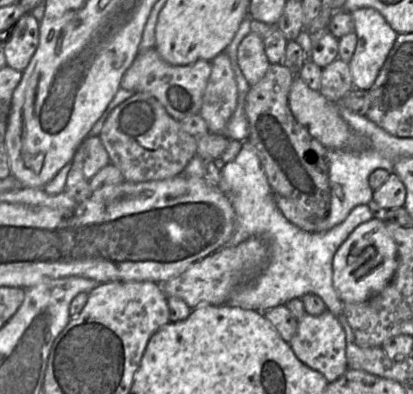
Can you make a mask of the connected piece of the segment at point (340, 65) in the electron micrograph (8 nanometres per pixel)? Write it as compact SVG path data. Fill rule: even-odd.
M341 58L323 68L321 77L321 94L329 101L341 103L340 100L354 87L350 66Z

